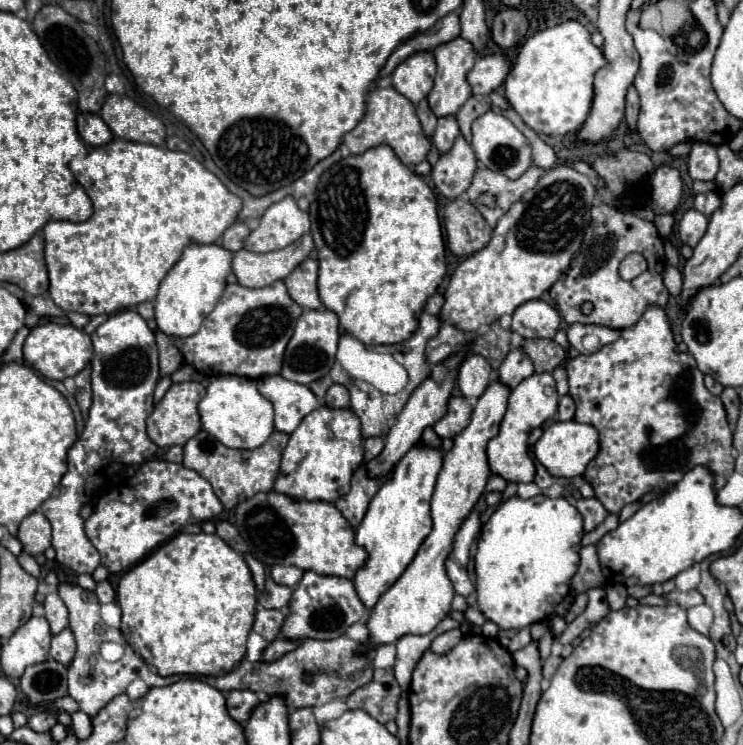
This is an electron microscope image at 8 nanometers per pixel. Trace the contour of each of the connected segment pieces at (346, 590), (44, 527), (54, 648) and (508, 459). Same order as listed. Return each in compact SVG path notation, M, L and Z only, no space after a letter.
M304 572L302 582L296 586L290 600L290 614L284 620L282 634L290 640L318 638L330 640L342 636L352 624L356 624L366 612L366 606L356 594L356 588L346 578L336 576L318 576L316 572Z
M34 512L28 518L24 518L24 522L20 524L18 540L22 542L24 552L32 556L42 554L52 542L52 530L48 518L42 512Z
M62 630L58 636L52 638L52 646L50 646L50 656L68 666L74 660L74 652L76 652L76 642L74 642L74 634L72 630Z
M542 372L522 380L508 398L508 410L500 424L498 436L488 442L490 470L494 474L500 474L508 482L532 482L536 474L536 466L528 452L528 436L534 428L550 420L556 414L556 410L558 410L558 394L556 394L556 382L552 374Z

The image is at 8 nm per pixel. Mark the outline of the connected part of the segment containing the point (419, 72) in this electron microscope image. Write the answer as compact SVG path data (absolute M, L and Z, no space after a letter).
M420 52L406 58L392 72L392 86L396 92L406 96L414 106L418 106L432 90L436 76L436 62L432 52Z

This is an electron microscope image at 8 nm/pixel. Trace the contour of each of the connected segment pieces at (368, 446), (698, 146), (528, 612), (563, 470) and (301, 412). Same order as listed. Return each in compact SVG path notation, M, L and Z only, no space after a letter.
M368 438L368 440L364 440L364 456L366 456L366 460L376 458L376 454L380 454L382 446L384 446L382 438Z
M694 142L688 156L688 172L694 180L714 180L718 172L716 146L708 142Z
M538 494L528 500L522 500L518 496L504 500L482 526L476 540L476 592L478 608L484 612L484 616L496 622L502 630L520 630L534 622L548 620L554 608L570 592L570 580L576 574L580 562L578 552L582 548L582 536L582 516L566 498L550 498L546 494Z
M576 420L568 422L552 422L550 426L544 428L542 438L534 446L534 456L536 460L552 474L552 476L566 476L566 478L576 478L582 476L588 462L596 456L598 452L598 430L590 424L580 424Z
M278 374L260 378L258 390L274 406L274 426L278 432L292 434L306 414L320 408L320 400L308 386L288 382Z

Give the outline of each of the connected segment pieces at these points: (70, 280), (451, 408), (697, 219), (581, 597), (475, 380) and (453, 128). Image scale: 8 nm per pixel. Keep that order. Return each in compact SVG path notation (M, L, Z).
M114 138L112 142L92 148L84 158L76 158L70 162L70 170L76 174L76 180L82 184L86 194L90 196L94 204L94 214L86 222L48 222L44 226L44 240L46 240L46 264L48 264L48 274L50 274L50 298L60 306L62 310L70 312L80 312L88 316L96 314L112 314L118 308L126 306L136 306L146 300L154 300L158 286L166 272L180 260L182 250L190 244L214 244L220 240L224 230L232 226L238 218L238 212L242 210L242 202L236 194L232 194L210 170L206 170L196 158L190 154L178 152L178 150L168 150L164 146L152 146L152 144L138 144L138 142L126 142L120 138Z
M452 396L448 400L448 412L444 418L440 418L436 424L434 424L434 430L440 438L454 438L456 434L460 434L468 422L470 422L470 412L472 412L472 406L468 404L466 398L462 396Z
M690 208L690 210L684 212L684 216L678 224L678 234L680 234L680 240L684 244L694 248L700 242L700 238L704 236L706 228L708 228L708 216L704 216L702 212Z
M578 594L578 596L574 598L574 602L572 602L572 606L570 606L568 614L564 616L564 618L566 618L566 622L572 622L576 616L580 616L580 614L584 612L586 604L588 604L588 596L586 596L586 594Z
M470 356L458 370L458 386L466 398L478 398L488 388L492 368L484 356Z
M440 118L438 120L438 126L436 126L436 132L434 132L434 146L438 148L440 154L448 152L454 144L454 140L458 138L460 130L458 130L458 124L456 124L456 118Z

